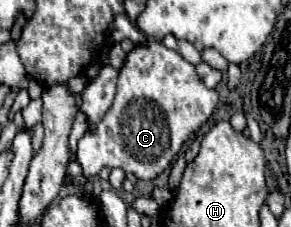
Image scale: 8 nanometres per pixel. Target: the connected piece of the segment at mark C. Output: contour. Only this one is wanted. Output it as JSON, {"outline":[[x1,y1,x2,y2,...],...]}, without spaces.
{"outline":[[146,39,126,55,126,61,118,77,116,99,108,109,108,113,104,115,104,119,96,125,94,133,86,133,78,141,76,161,82,167,84,179,98,175,102,167,122,167,126,173,134,173,138,179,144,181,154,179,170,165,170,161,180,151,180,147,212,117,218,103,220,99,216,89,208,89,200,81,192,63,188,63,176,51,166,49,162,43,154,39]]}

